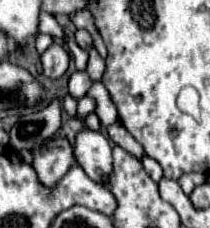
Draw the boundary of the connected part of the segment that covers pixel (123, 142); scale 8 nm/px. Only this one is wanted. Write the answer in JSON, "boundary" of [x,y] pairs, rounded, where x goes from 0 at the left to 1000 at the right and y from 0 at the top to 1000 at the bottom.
{"boundary":[[[552,531],[552,539],[533,539],[524,557],[514,557],[514,592],[524,592],[524,610],[552,627],[552,636],[571,636],[581,654],[600,654],[610,671],[629,671],[638,689],[676,689],[686,680],[686,654],[676,654],[676,636],[590,566],[590,548],[571,539],[571,531]]]}

